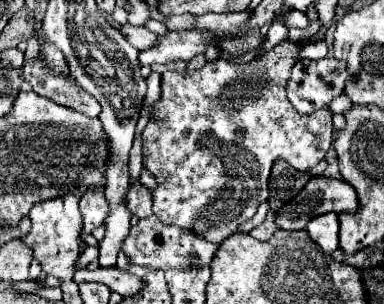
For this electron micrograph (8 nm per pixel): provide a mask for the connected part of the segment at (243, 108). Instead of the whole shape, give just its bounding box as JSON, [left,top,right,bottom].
[142,41,332,245]

